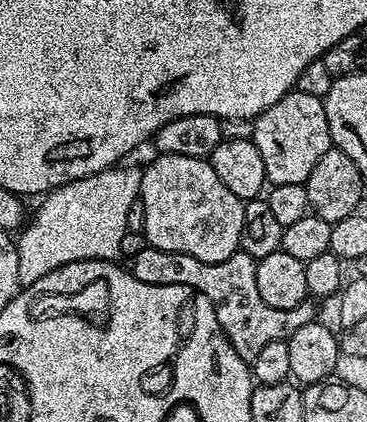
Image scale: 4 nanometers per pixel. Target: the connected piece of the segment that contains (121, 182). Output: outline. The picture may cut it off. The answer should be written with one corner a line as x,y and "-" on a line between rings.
124,164
89,175
85,179
77,179
73,183
65,183
42,198
35,218
22,226
17,237
17,275
20,286
37,283
49,271
57,271
57,267
65,267
78,261
115,261
121,254
121,238
127,234
129,223
129,207
140,200
143,188
143,169

